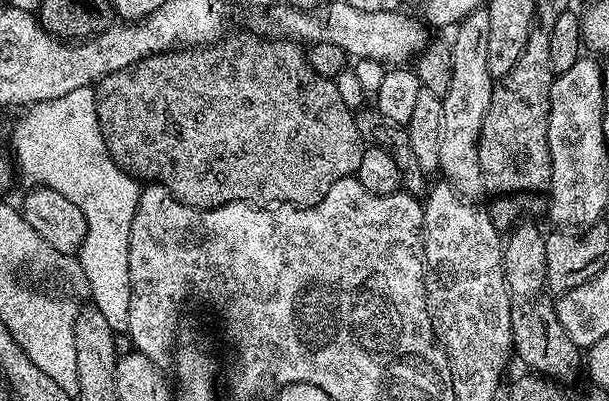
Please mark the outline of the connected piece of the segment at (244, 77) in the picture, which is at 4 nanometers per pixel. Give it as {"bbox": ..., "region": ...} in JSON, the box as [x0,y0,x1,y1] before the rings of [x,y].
{"bbox":[94,33,365,210],"region":[[[258,33],[230,36],[209,45],[198,48],[183,48],[178,52],[150,54],[140,62],[134,62],[129,68],[105,76],[94,87],[97,104],[97,120],[101,124],[103,139],[113,161],[126,170],[132,178],[147,184],[164,186],[178,202],[198,210],[212,210],[215,206],[224,206],[230,202],[250,202],[252,204],[286,204],[289,206],[316,206],[337,184],[337,180],[352,177],[361,164],[365,143],[361,132],[357,132],[355,114],[341,100],[332,79],[313,72],[307,62],[307,50],[294,40],[272,40]]]}

